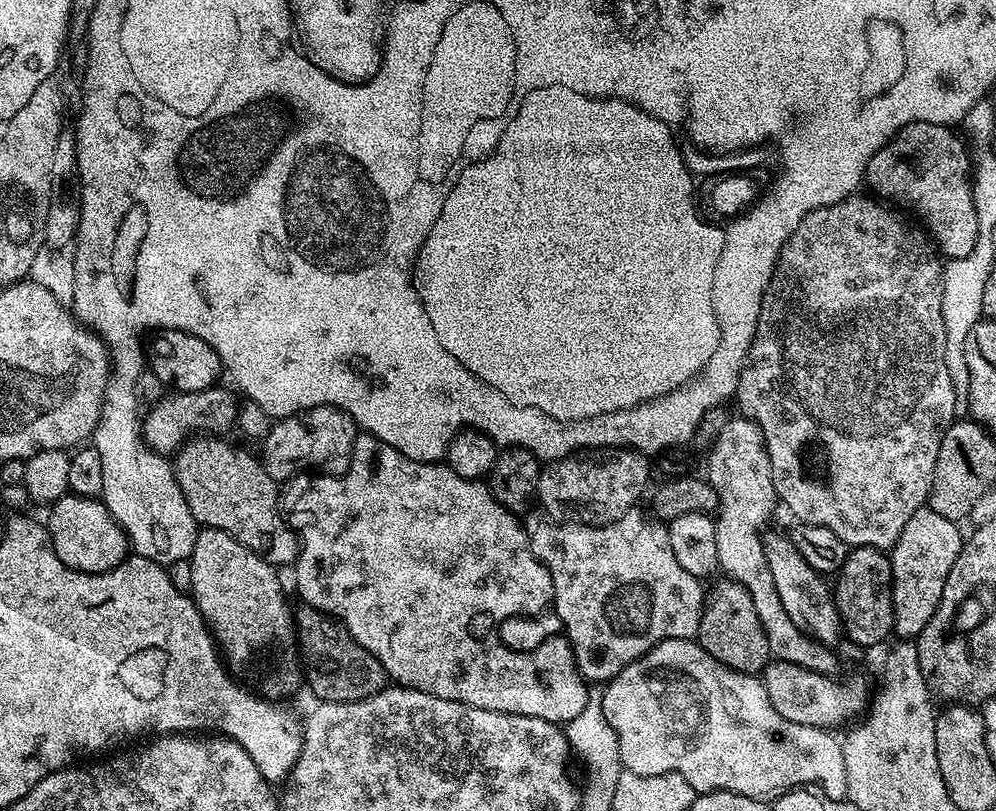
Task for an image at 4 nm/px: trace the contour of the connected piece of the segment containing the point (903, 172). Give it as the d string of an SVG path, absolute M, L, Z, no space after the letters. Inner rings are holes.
M917 120L907 124L902 131L891 137L887 144L881 144L874 158L870 158L864 171L864 180L873 188L871 191L881 201L891 202L893 205L901 204L901 206L896 206L903 209L905 213L913 212L924 223L923 231L930 237L931 243L948 260L957 260L966 258L966 254L974 250L974 242L978 242L978 216L974 210L974 198L972 197L974 165L970 149L965 137L957 129L956 133L952 128L955 127L944 122L930 120Z

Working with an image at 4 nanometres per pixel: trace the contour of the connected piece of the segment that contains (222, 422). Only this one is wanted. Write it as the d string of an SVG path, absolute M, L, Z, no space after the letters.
M213 386L197 392L164 394L168 396L162 397L149 412L143 413L142 435L145 444L157 454L172 454L193 434L228 434L224 432L235 426L236 415L241 415L242 408L238 402L236 405L237 393L231 387L220 387Z

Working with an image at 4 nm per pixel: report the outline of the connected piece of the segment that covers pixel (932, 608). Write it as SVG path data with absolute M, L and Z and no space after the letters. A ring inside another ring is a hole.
M927 506L916 511L912 548L907 548L904 542L891 549L892 562L892 601L894 602L895 635L900 638L915 638L930 622L930 618L938 610L942 590L946 586L946 578L954 566L962 547L962 535L957 521L942 518L932 508Z

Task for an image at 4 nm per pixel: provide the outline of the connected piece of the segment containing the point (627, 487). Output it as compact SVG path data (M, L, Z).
M634 448L563 456L551 466L541 467L540 481L536 487L538 504L552 515L549 517L560 522L575 517L572 515L577 512L583 523L609 524L637 507L636 499L648 484L648 460L645 453Z

